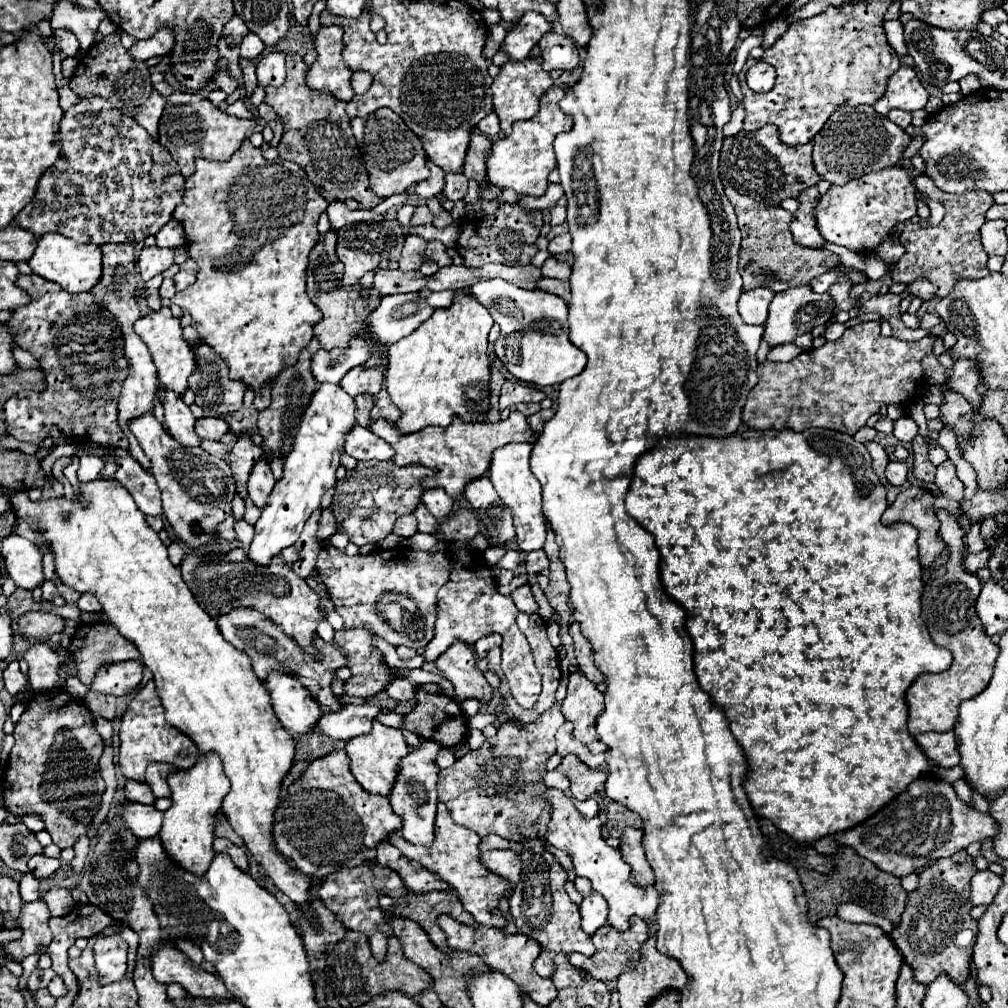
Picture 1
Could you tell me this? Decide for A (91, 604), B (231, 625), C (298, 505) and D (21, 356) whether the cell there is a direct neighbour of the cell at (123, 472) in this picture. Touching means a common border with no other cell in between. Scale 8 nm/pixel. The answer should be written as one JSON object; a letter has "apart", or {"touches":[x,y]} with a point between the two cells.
{"A":"apart","B":"apart","C":"apart","D":"apart"}

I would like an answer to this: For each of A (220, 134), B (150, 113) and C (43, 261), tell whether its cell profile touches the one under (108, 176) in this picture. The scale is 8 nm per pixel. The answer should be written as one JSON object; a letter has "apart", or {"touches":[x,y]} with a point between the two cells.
{"A":{"touches":[171,156]},"B":{"touches":[143,128]},"C":{"touches":[54,232]}}

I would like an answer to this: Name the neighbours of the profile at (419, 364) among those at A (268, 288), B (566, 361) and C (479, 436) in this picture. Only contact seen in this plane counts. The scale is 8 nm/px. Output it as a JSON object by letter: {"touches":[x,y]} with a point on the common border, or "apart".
{"A":"apart","B":{"touches":[481,303]},"C":{"touches":[437,425]}}

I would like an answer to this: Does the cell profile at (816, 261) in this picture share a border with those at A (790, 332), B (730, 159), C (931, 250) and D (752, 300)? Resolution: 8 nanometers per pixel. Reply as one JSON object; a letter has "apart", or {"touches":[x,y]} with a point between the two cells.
{"A":{"touches":[791,287]},"B":{"touches":[751,196]},"C":"apart","D":{"touches":[761,286]}}

